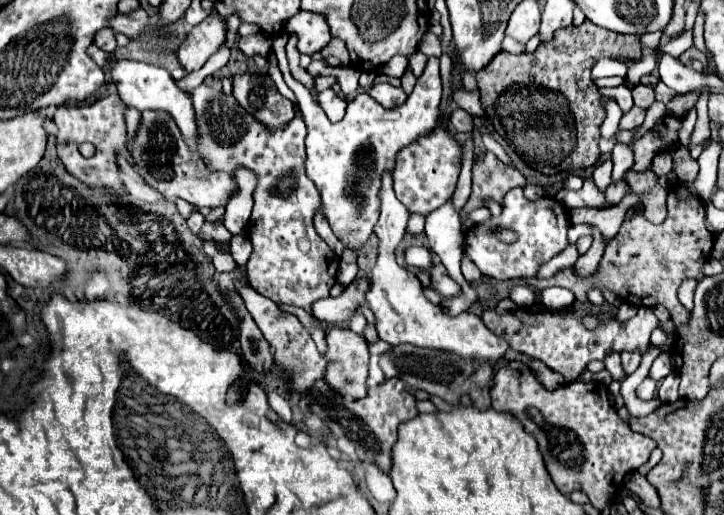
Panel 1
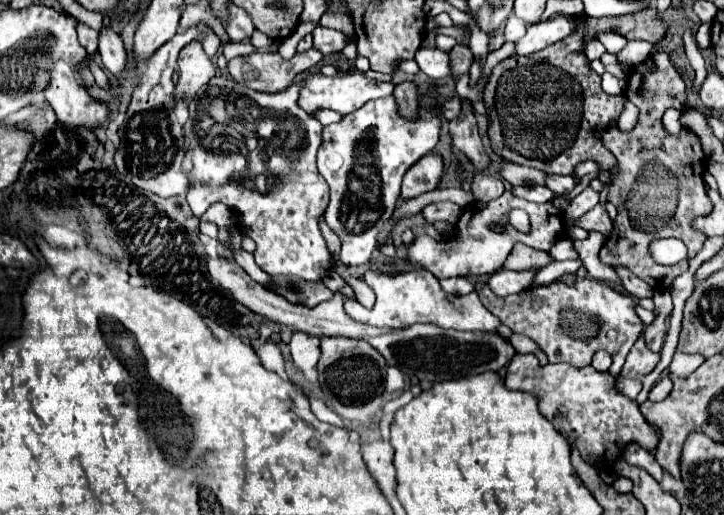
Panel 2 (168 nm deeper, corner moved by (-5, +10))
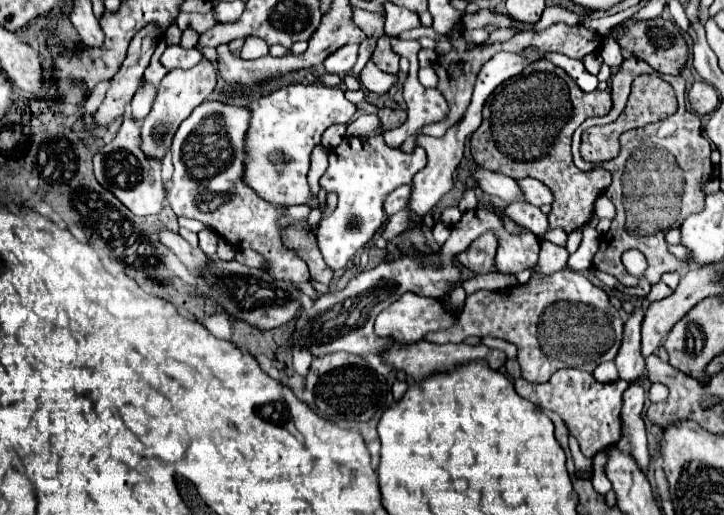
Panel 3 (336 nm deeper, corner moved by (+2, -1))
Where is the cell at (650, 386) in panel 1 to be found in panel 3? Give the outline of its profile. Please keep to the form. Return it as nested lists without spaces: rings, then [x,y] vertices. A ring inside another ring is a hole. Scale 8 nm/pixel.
[[[634,311],[628,315],[624,323],[624,339],[622,347],[614,359],[620,379],[634,383],[644,371],[644,357],[640,353],[640,325],[644,319],[644,311]]]

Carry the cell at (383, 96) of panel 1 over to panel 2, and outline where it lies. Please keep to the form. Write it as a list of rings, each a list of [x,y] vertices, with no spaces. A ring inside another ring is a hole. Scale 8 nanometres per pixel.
[[[351,72],[351,74],[337,74],[335,78],[327,78],[323,74],[313,74],[307,78],[301,94],[299,94],[299,106],[307,112],[313,114],[317,108],[329,108],[339,114],[349,114],[357,108],[361,108],[367,100],[375,98],[385,98],[391,96],[395,90],[393,82],[377,82],[373,78],[367,78],[363,72]]]

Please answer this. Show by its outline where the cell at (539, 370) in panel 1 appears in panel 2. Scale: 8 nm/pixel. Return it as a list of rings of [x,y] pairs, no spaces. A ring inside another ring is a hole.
[[[513,334],[509,342],[513,344],[513,348],[517,348],[519,354],[527,354],[527,352],[531,352],[531,354],[535,354],[535,356],[539,358],[539,362],[541,362],[543,366],[549,364],[545,352],[543,352],[543,350],[537,346],[537,342],[533,342],[531,338],[527,338],[527,336],[519,336],[519,334]]]

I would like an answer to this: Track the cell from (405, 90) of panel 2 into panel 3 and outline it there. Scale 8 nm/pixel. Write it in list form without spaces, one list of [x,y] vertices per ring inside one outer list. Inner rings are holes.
[[[386,107],[386,109],[380,109],[380,111],[378,111],[378,119],[380,119],[380,123],[382,123],[380,129],[388,131],[388,129],[394,129],[394,127],[402,125],[404,119],[406,119],[406,113],[400,111],[400,109],[388,109],[388,107]]]

